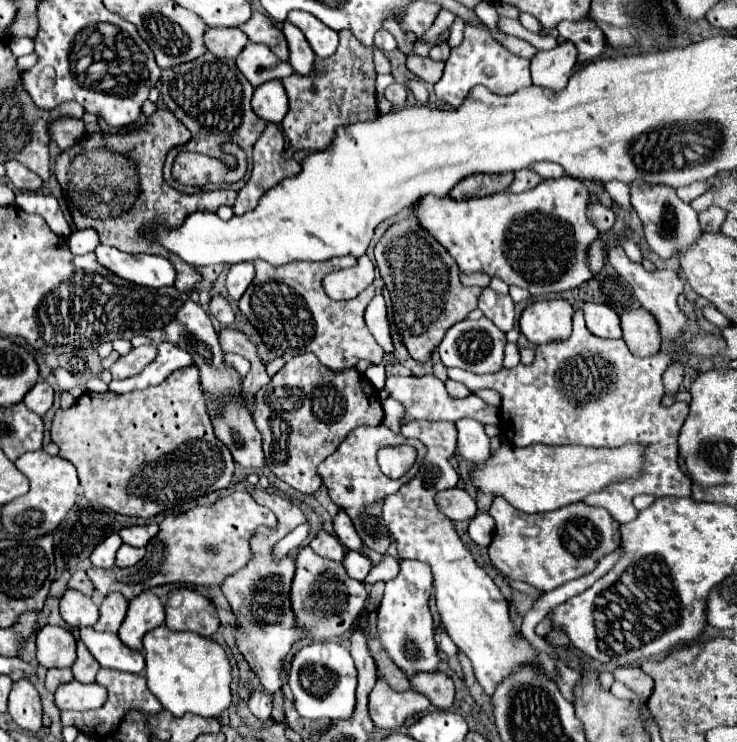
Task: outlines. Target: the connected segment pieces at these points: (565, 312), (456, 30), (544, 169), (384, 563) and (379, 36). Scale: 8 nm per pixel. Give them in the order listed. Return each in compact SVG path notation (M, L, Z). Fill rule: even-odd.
M539 300L523 310L519 326L529 342L547 344L571 336L571 316L573 306L567 300Z
M455 18L453 26L451 26L451 38L449 38L449 44L451 46L457 46L461 40L463 40L463 32L465 32L465 22L461 18Z
M539 162L539 164L533 164L531 168L535 168L535 172L541 172L543 178L559 178L563 174L561 164L555 164L555 162Z
M385 554L385 556L371 568L369 576L365 578L365 584L373 584L373 582L377 582L377 580L387 582L387 580L395 578L397 574L399 574L399 560L393 558L393 556L389 556L389 554Z
M379 30L379 32L375 34L375 46L377 46L379 50L391 52L391 50L397 48L397 42L395 42L395 38L393 38L387 30Z

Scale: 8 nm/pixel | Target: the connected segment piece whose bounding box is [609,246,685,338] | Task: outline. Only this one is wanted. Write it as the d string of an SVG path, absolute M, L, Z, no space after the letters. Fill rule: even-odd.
M613 246L609 250L609 262L619 272L619 276L625 278L631 284L631 288L633 288L635 296L639 298L641 306L647 308L657 318L661 336L663 338L679 338L681 332L683 332L683 326L685 326L685 316L683 316L683 312L677 306L677 296L683 292L683 280L681 280L679 272L675 272L675 270L655 270L655 272L647 272L641 264L631 262L625 256L625 252L623 252L621 246Z

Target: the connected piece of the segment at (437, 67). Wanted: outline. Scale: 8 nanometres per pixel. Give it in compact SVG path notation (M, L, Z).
M407 56L407 68L417 76L421 78L423 82L429 82L429 84L437 84L441 74L443 74L443 62L437 62L437 60L431 60L431 58L419 58L419 56Z

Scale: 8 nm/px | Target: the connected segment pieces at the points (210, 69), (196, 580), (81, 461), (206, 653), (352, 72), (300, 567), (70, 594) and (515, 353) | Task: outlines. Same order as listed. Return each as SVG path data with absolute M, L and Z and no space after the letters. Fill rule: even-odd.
M205 52L197 60L165 68L161 74L161 98L165 106L191 130L193 138L183 146L183 150L193 150L201 154L219 154L221 142L235 142L239 144L248 159L248 173L243 180L233 183L232 190L239 192L241 186L250 178L253 169L253 146L263 134L267 122L259 120L255 112L251 110L251 94L253 86L247 82L247 78L237 70L235 60L231 58L217 58L211 52Z
M233 492L215 504L201 504L181 514L169 514L159 524L159 532L147 544L147 556L131 568L89 568L87 574L101 596L109 592L121 592L127 600L139 596L143 590L161 584L195 584L195 586L221 586L223 580L235 570L243 568L252 558L250 549L251 532L266 525L277 526L276 516L253 500L249 492ZM211 508L211 512L207 512ZM231 530L235 530L231 534ZM207 546L217 548L217 556L207 552Z
M195 366L173 372L167 380L163 380L163 384L141 392L85 392L71 408L55 412L51 440L59 446L59 456L75 464L85 498L91 504L103 504L105 508L125 516L151 518L177 504L227 488L235 470L231 452L213 434L201 394L199 370Z
M159 626L143 636L143 648L145 648L145 678L147 686L153 692L153 696L163 704L165 710L169 710L173 716L183 716L185 712L193 712L205 718L217 718L231 706L231 666L225 650L221 644L217 644L211 638L193 634L193 632L171 632L165 626Z
M339 32L339 48L329 58L315 58L313 70L307 76L293 72L283 78L285 92L289 96L289 112L281 124L285 136L291 140L291 150L321 150L333 140L337 126L351 122L373 120L377 112L375 96L375 68L373 50L363 46L351 32Z
M303 546L299 554L295 556L295 576L291 584L291 610L295 614L297 628L311 638L311 640L335 640L341 638L345 632L351 630L355 624L359 612L363 610L363 604L367 600L365 584L359 580L353 580L343 570L341 562L317 556L311 546ZM315 588L315 596L307 596Z
M65 590L65 594L59 600L59 606L61 606L61 618L71 628L93 626L99 618L97 604L79 590Z
M509 342L505 346L505 360L503 360L503 366L505 368L511 368L511 366L517 366L519 364L519 350L517 350L517 344Z

